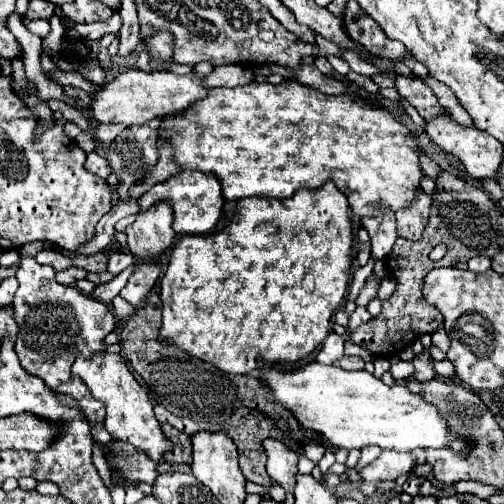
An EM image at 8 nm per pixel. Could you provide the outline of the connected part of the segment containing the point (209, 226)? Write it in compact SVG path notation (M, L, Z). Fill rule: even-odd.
M179 172L171 178L167 178L165 182L155 184L151 190L147 190L139 200L139 210L145 212L149 210L153 204L159 202L169 202L173 208L173 230L177 234L207 234L211 232L219 218L221 218L221 206L223 206L223 196L221 196L221 188L219 182L215 180L215 176L207 176L203 172Z

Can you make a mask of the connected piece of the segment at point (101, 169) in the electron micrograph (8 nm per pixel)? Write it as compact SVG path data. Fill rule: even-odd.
M89 152L87 154L87 160L85 160L85 168L101 178L107 178L111 174L111 168L107 164L107 160L103 156L99 156L97 152Z

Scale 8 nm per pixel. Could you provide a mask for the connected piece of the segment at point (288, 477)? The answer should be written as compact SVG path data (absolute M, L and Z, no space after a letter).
M273 438L263 440L263 452L267 456L267 474L285 490L293 490L299 460L297 452L291 450L285 442Z

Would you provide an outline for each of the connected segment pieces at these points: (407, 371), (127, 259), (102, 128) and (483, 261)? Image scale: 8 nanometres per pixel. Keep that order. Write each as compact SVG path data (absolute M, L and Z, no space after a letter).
M395 362L395 364L391 364L391 376L395 378L395 380L399 380L399 378L407 378L407 376L411 376L413 374L413 364L409 364L409 362Z
M115 250L115 252L109 252L109 262L107 262L107 270L117 276L119 272L123 272L127 266L135 264L135 258L123 250Z
M99 124L97 128L95 128L95 138L97 138L97 142L101 144L101 146L105 146L105 144L109 144L111 140L115 140L115 136L119 136L119 132L123 130L125 126L121 126L121 124Z
M475 256L468 261L468 269L473 272L485 272L491 268L491 260L485 256Z

